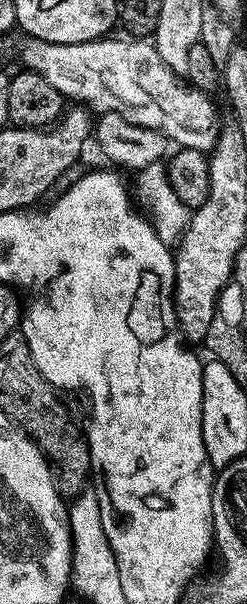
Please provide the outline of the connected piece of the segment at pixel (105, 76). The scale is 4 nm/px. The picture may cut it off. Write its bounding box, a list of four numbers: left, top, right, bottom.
[16,36,222,151]

